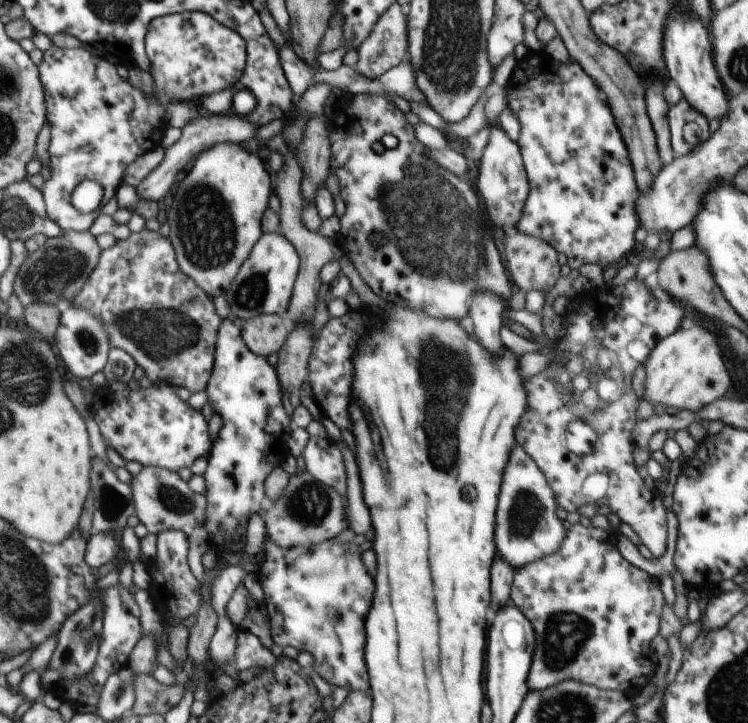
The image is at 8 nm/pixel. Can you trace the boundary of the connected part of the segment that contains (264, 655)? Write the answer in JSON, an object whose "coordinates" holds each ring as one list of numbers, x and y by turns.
{"coordinates":[[247,630,236,631,235,646,235,671,245,670,251,666,260,668,271,668,277,662,277,658,271,654,270,650,263,648,257,636,250,634]]}

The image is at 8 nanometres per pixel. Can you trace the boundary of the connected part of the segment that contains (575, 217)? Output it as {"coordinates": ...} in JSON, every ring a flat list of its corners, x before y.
{"coordinates":[[545,49,540,51,529,51,520,59,515,61,511,74,503,86,506,108,509,109,520,124,520,133,517,138,516,145,518,146,520,157,526,172,528,180,528,195,524,202,521,218,515,226,517,232,541,239,549,246,557,249,559,254,566,256,566,264,572,269,578,269,582,264,598,264,601,268,617,262,621,256,625,256,633,246,635,246,635,238,633,232,639,226,638,216,634,207,636,206,636,198,638,197,639,188,636,186,635,172,631,172,631,158,627,158,627,146,621,144,621,136,619,130,613,122,613,116,607,108,607,104,603,104,597,98,597,88,595,84,591,84,591,78,581,70,581,66,576,60,569,57,566,63,559,63,555,60,550,60]]}

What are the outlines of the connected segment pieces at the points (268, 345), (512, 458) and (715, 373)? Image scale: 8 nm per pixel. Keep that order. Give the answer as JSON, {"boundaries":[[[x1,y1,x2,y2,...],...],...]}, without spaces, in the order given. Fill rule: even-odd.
{"boundaries":[[[259,314,255,318,240,321,240,338,252,354,261,357,277,353,287,334,289,328,285,328,283,318,278,315]],[[513,448,503,471,503,482,495,509,495,550,513,570,557,553,564,542,565,528,555,514,553,494,545,477,521,448]],[[701,328,672,332,648,352,643,365,645,380,641,399,652,406,661,404,695,412,723,396,729,386,729,376,719,356,719,348,713,342,713,336,707,336]]]}

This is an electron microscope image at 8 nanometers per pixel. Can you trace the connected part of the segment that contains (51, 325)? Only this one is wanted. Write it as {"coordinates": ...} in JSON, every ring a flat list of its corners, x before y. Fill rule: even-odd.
{"coordinates":[[37,300,24,310,26,324,39,336,54,344,55,336,60,328,62,314,53,304,45,304]]}

